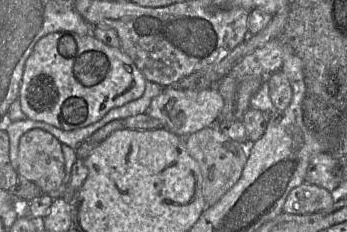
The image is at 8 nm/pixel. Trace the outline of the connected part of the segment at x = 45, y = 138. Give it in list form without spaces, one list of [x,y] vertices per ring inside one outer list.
[[[31,129],[19,140],[17,174],[37,185],[42,194],[60,194],[65,187],[62,144],[42,129]]]

